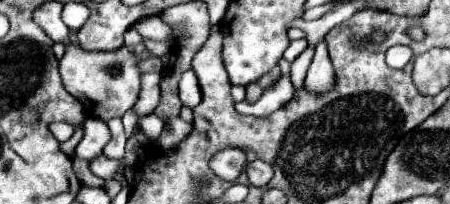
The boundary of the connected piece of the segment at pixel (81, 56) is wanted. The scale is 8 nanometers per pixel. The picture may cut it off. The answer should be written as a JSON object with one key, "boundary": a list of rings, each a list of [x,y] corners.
{"boundary":[[[69,44],[65,56],[59,60],[59,70],[65,90],[83,104],[87,116],[101,118],[103,122],[123,116],[139,98],[141,72],[137,68],[137,58],[127,48],[115,52],[85,52],[83,48]]]}

